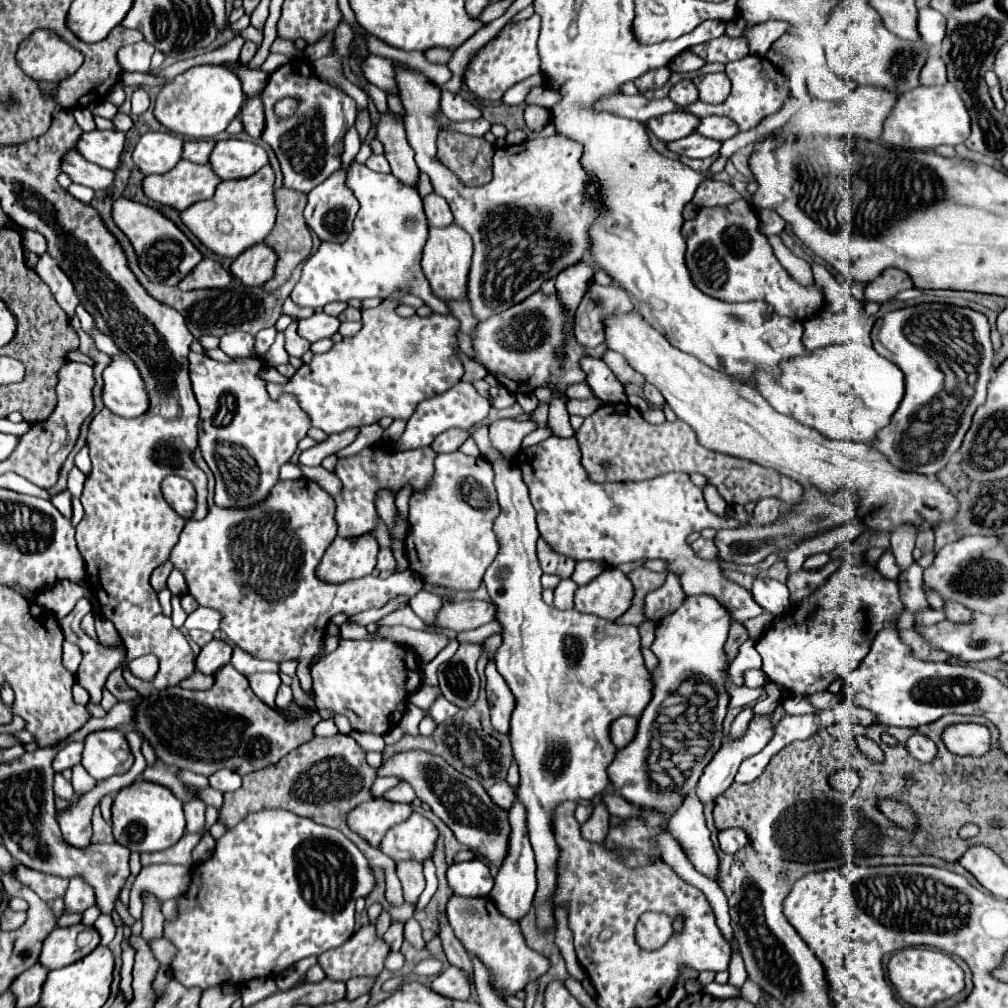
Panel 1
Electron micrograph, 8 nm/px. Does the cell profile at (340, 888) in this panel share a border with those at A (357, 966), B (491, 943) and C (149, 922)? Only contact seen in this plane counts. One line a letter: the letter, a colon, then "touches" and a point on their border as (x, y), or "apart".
A: touches (337, 946)
B: apart
C: touches (163, 926)

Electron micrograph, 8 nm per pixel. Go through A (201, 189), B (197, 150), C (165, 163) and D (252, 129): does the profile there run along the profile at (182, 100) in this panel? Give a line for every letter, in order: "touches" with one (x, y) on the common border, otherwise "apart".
A: apart
B: touches (199, 138)
C: touches (178, 134)
D: touches (241, 108)

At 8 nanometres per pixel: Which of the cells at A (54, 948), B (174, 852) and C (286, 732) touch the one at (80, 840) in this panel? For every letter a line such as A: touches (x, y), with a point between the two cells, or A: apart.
A: apart
B: apart
C: touches (136, 732)

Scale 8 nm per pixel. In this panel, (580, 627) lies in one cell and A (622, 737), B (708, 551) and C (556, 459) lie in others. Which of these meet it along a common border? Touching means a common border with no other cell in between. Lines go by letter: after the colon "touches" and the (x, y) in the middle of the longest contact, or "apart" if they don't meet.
A: touches (613, 722)
B: apart
C: touches (529, 498)

